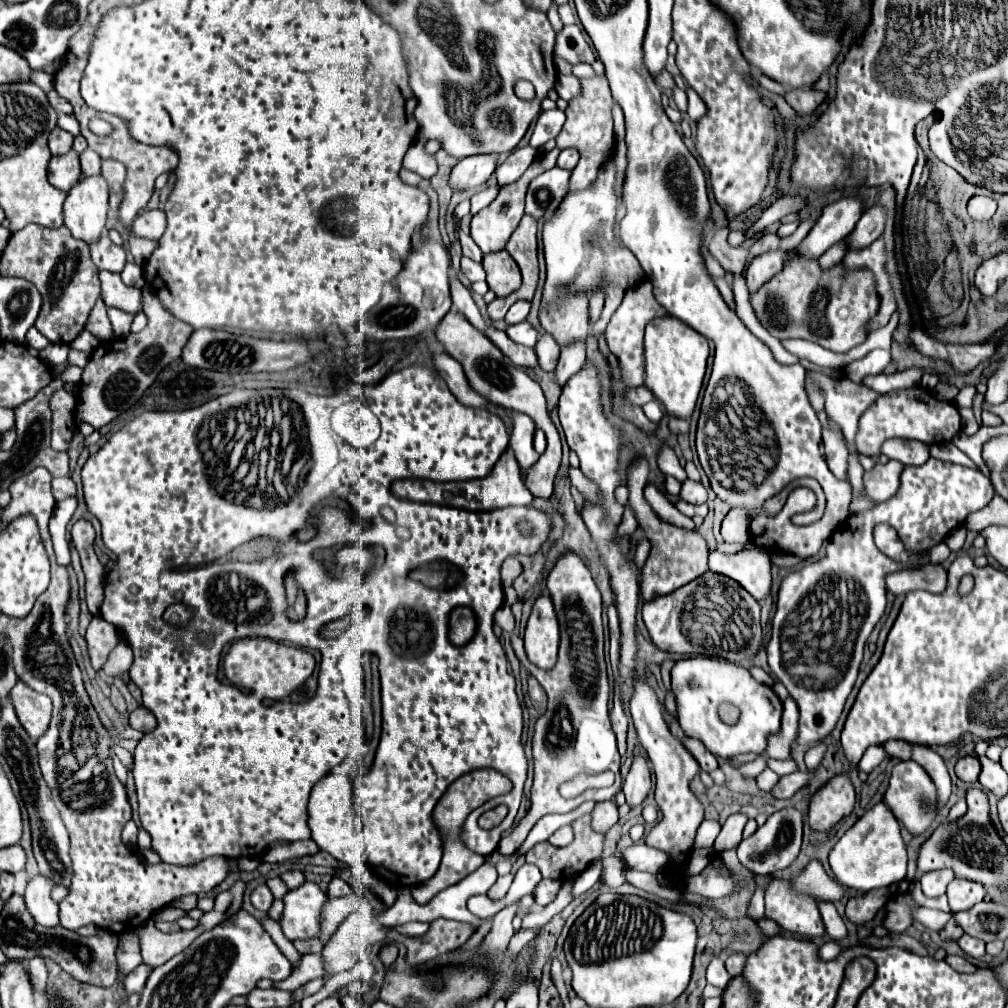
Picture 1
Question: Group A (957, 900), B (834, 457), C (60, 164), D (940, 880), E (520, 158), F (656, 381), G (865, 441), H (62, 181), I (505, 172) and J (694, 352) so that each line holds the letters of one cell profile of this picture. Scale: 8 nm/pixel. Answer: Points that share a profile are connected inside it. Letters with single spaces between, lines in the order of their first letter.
A
B
C H
D
E I
F J
G

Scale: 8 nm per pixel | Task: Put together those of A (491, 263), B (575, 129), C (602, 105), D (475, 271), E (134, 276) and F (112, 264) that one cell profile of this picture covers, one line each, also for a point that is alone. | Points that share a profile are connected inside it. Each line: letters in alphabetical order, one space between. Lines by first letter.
A
B C
D
E
F

